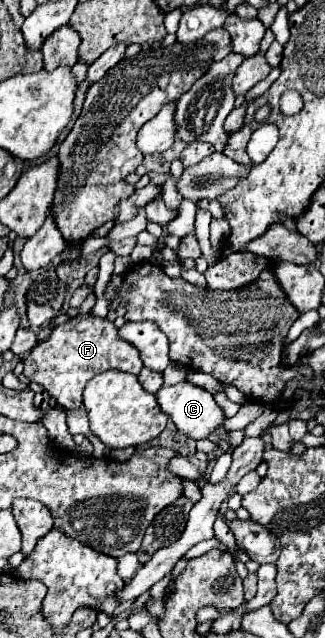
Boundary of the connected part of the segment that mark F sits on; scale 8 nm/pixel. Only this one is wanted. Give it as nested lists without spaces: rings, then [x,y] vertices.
[[[78,313],[64,325],[58,325],[48,341],[32,349],[32,353],[24,361],[24,375],[28,381],[42,385],[48,395],[58,401],[60,407],[78,409],[82,407],[82,391],[94,375],[110,369],[138,375],[142,367],[144,365],[136,347],[118,339],[118,331],[112,321],[108,321],[106,317],[94,317],[92,313]]]

